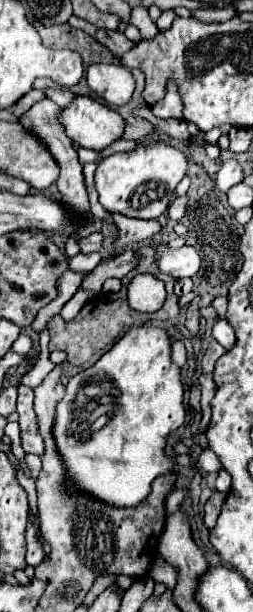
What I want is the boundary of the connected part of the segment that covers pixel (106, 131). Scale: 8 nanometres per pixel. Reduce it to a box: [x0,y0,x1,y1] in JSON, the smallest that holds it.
[56,95,124,149]

